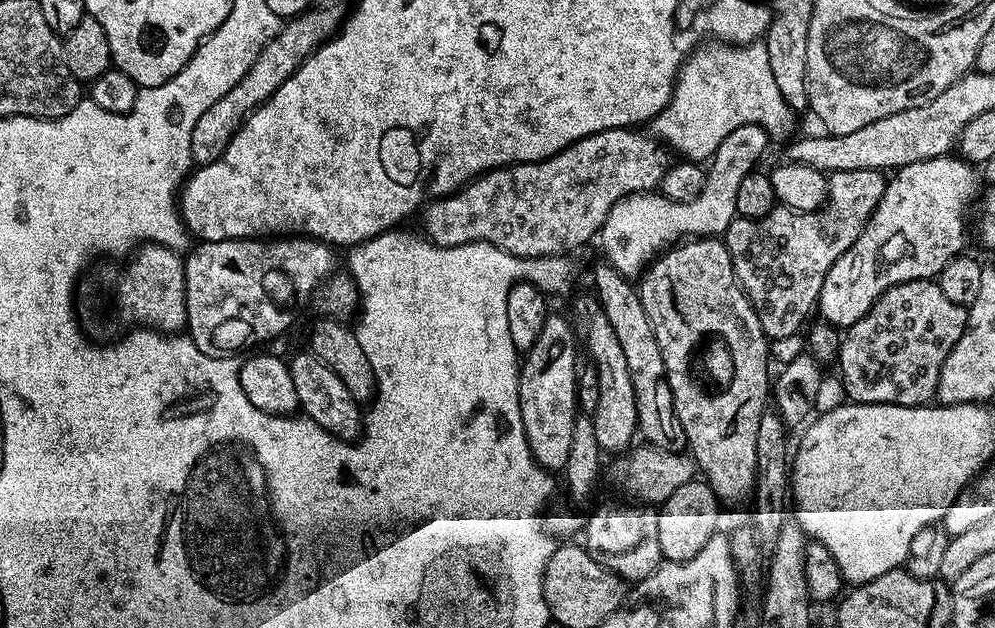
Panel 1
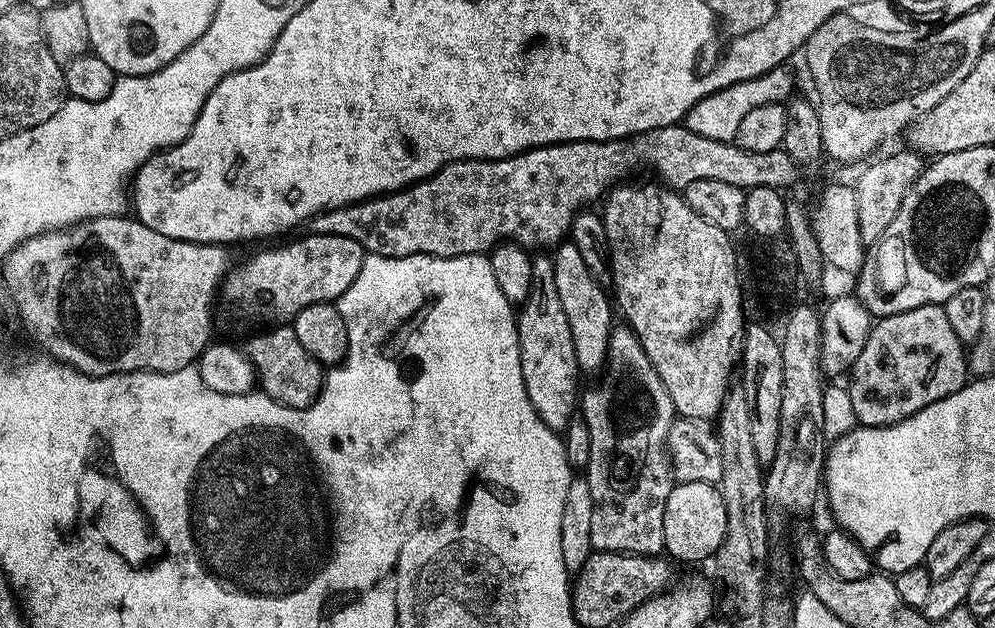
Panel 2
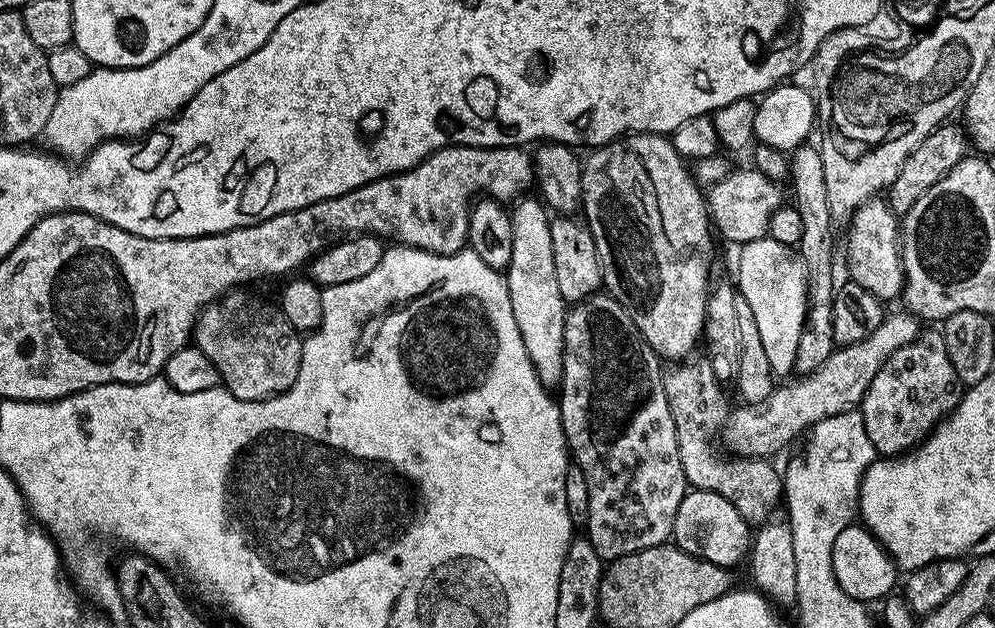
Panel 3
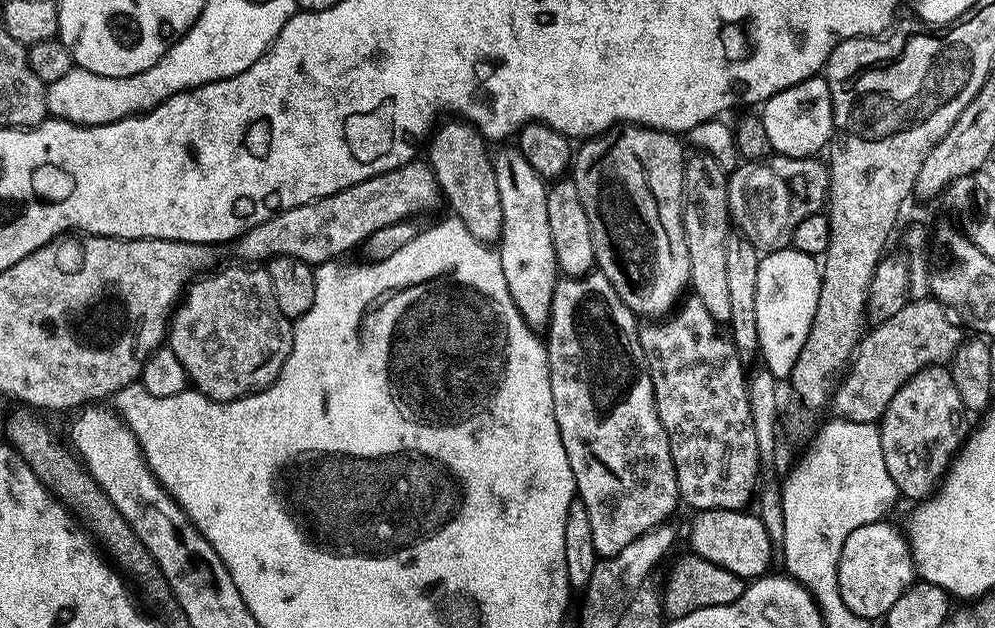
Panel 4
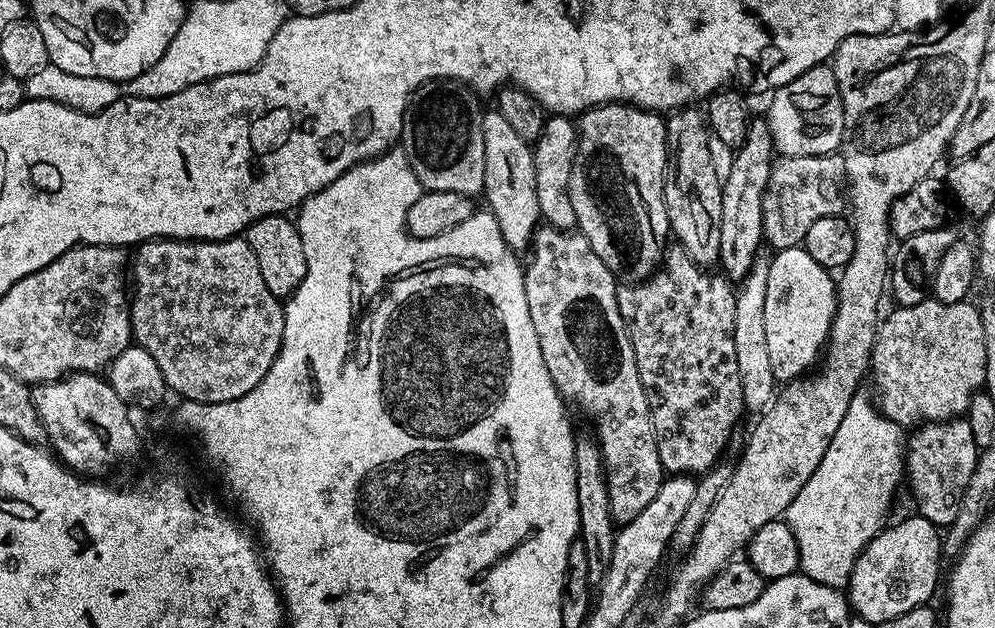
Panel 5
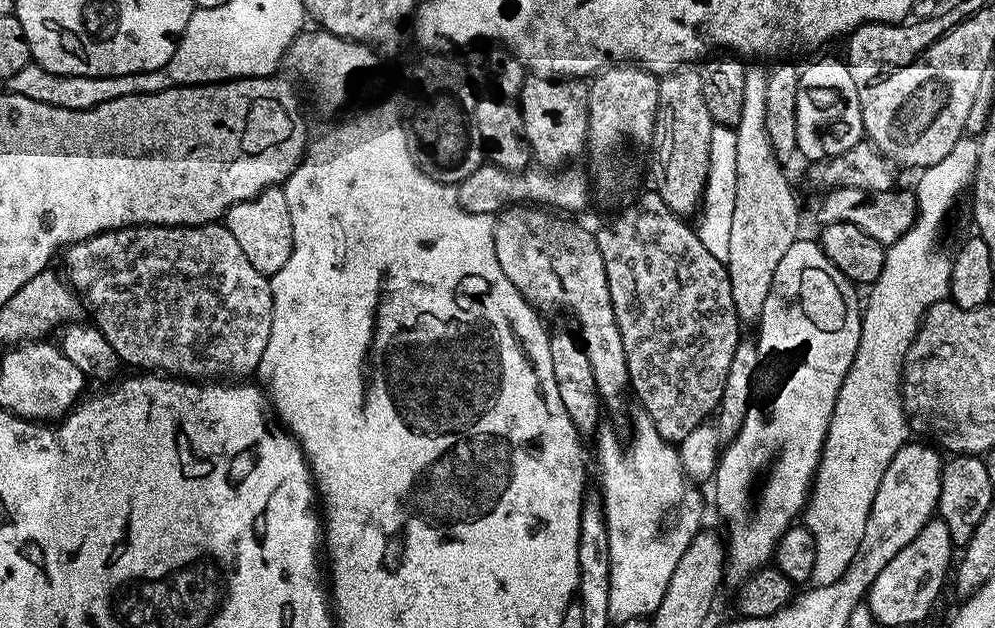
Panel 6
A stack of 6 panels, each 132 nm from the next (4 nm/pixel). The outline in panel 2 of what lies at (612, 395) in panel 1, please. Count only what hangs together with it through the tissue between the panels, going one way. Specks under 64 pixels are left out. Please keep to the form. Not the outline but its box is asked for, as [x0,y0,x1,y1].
[552,243,614,373]

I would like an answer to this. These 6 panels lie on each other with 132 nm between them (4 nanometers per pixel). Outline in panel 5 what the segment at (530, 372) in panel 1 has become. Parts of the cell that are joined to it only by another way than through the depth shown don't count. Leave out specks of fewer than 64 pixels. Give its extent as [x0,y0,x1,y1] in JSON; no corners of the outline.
[482,110,542,254]

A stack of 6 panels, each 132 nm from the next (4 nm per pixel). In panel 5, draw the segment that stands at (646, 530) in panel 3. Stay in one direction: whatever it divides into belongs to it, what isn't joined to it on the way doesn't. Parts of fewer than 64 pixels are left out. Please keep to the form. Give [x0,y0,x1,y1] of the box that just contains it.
[522,226,666,526]

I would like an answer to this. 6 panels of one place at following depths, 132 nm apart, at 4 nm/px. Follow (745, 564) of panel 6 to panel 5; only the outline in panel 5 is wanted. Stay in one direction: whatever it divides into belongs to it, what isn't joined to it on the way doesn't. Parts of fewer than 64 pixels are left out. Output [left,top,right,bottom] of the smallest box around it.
[766,246,837,382]

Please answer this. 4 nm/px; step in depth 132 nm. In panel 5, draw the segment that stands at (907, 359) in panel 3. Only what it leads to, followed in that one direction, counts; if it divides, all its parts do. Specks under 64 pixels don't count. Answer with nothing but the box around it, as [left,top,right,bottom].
[904,418,978,526]

